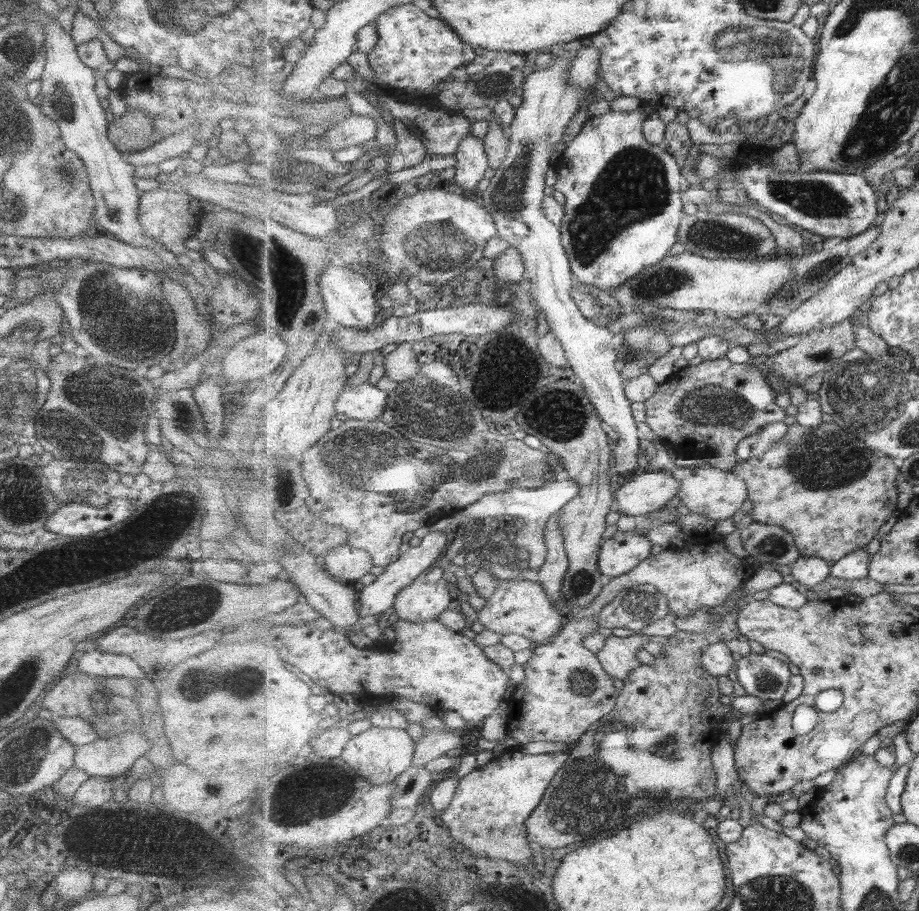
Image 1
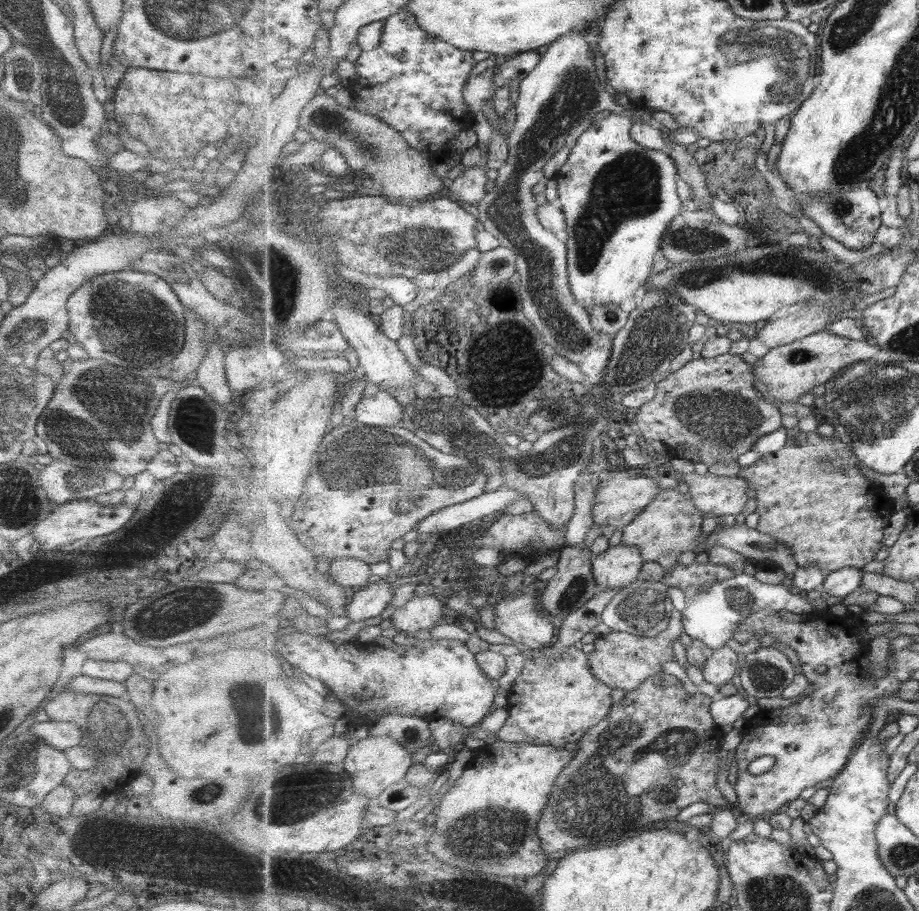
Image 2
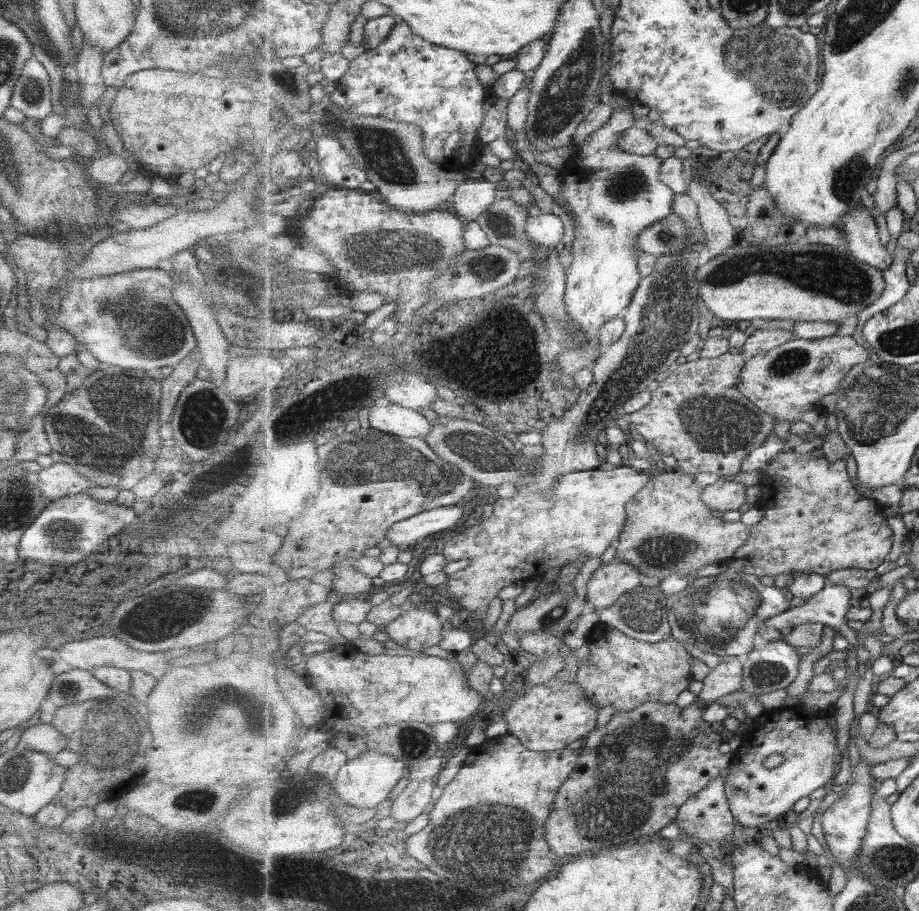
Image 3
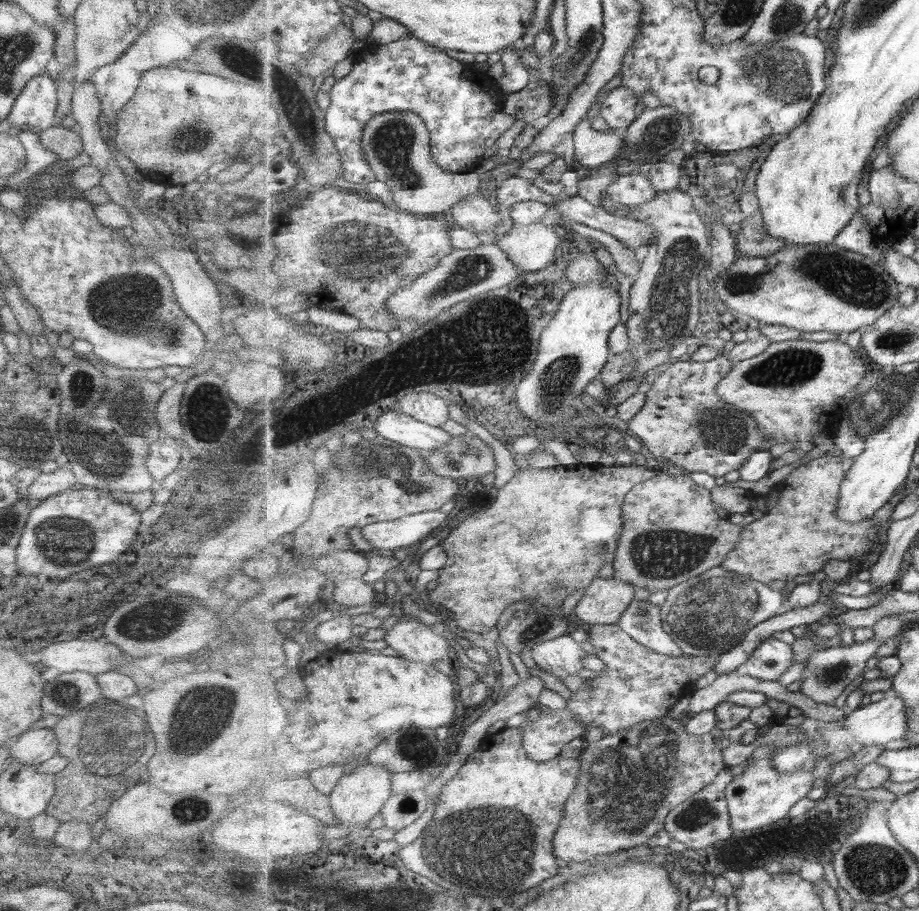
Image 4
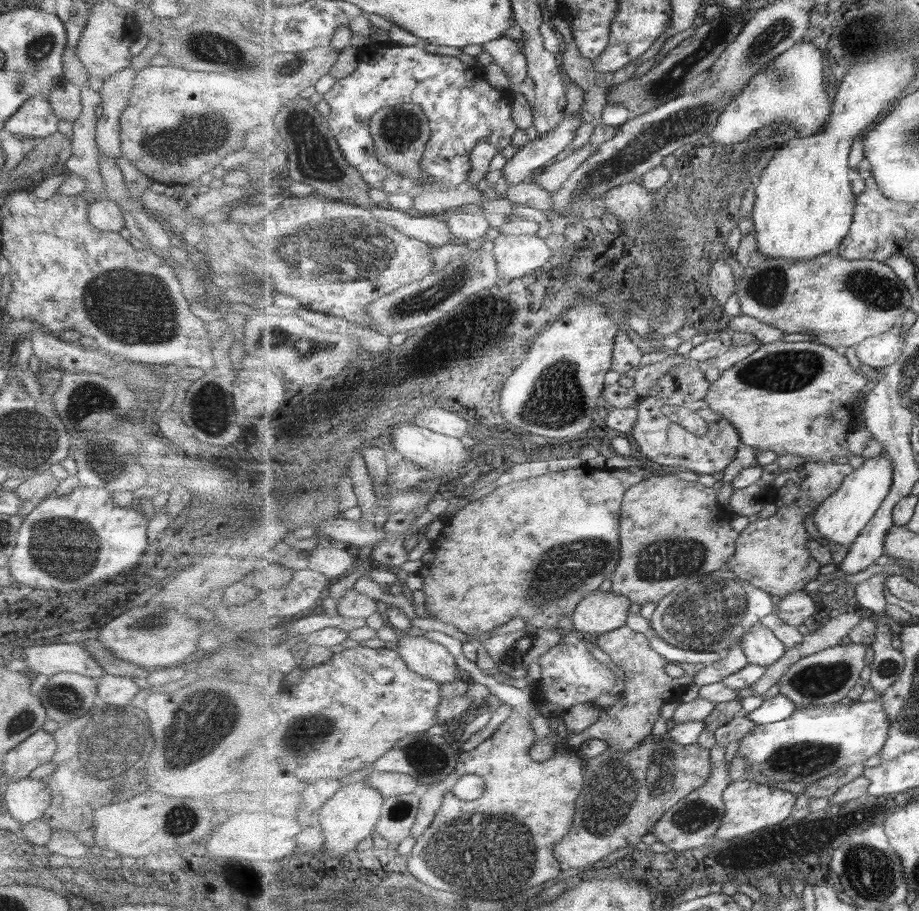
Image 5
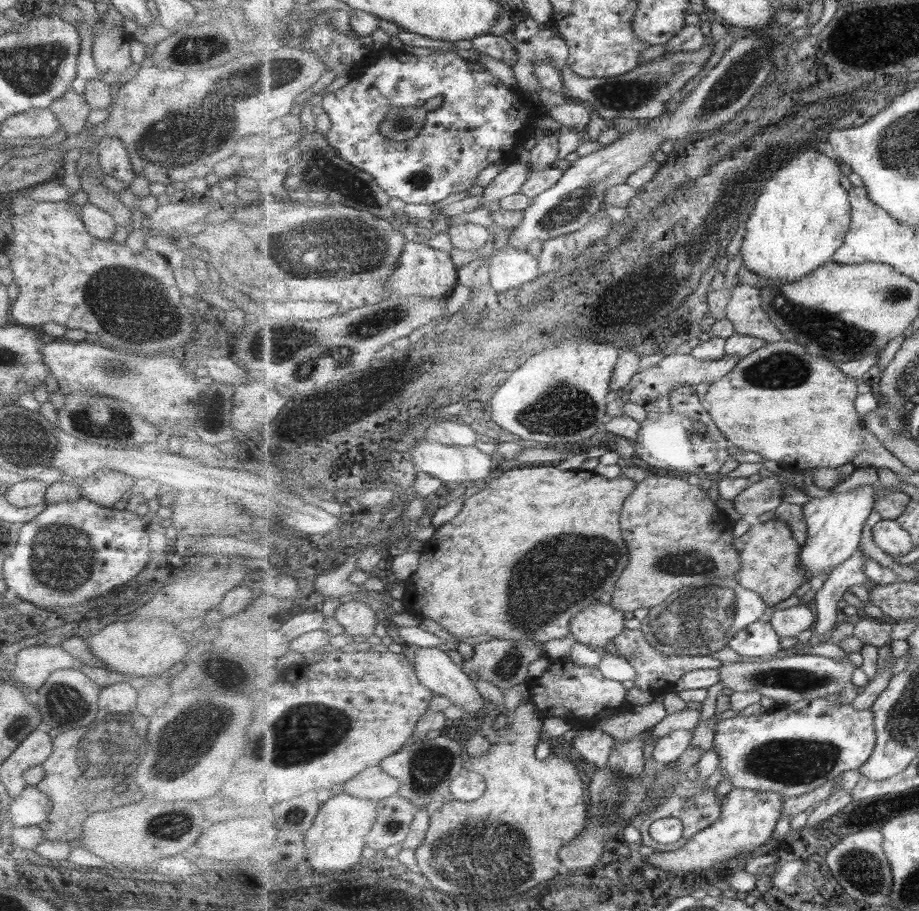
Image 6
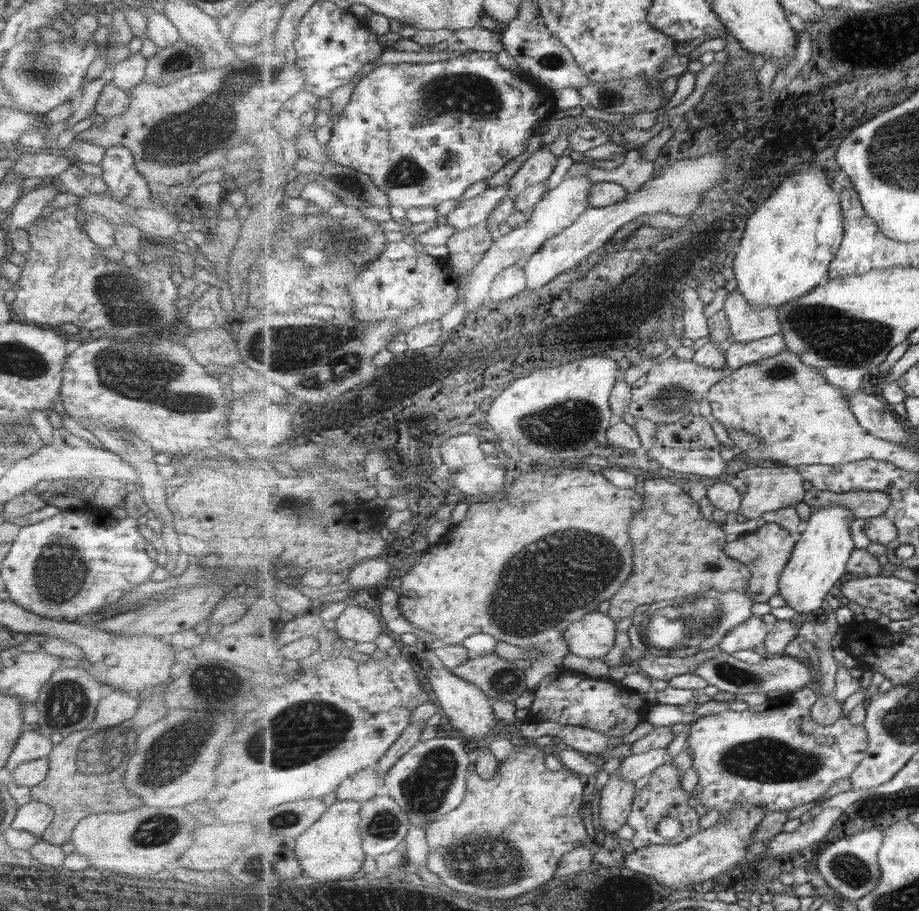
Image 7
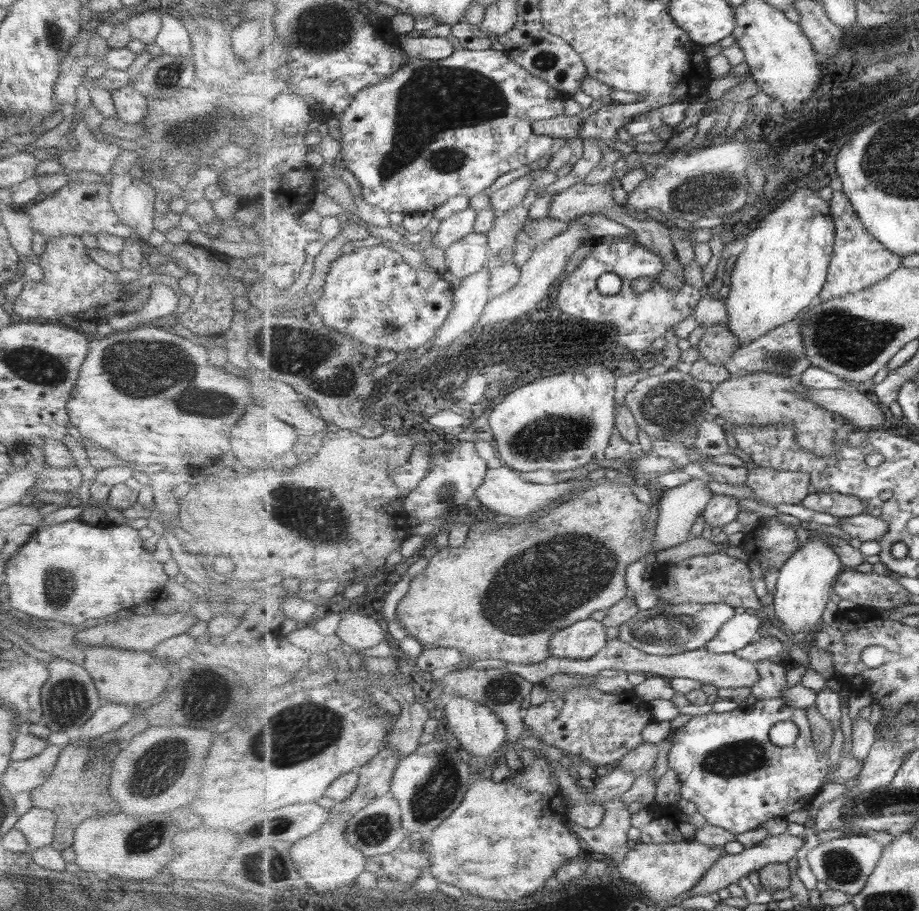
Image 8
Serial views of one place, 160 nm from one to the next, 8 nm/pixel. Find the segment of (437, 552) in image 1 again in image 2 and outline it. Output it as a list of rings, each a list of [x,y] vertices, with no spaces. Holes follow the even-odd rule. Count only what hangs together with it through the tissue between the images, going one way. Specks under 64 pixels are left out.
[[[382,579],[371,583],[364,590],[354,593],[352,602],[347,606],[347,617],[351,622],[357,623],[369,618],[381,616],[387,606],[393,600],[393,592],[396,589],[391,587],[391,579]]]

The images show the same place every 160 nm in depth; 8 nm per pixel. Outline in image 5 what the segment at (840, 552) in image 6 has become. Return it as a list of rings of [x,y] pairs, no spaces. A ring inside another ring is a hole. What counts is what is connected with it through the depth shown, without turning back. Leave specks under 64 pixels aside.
[[[886,452],[875,458],[865,459],[864,463],[843,481],[839,490],[816,508],[812,518],[818,532],[825,540],[851,547],[882,507],[893,481],[894,468]]]

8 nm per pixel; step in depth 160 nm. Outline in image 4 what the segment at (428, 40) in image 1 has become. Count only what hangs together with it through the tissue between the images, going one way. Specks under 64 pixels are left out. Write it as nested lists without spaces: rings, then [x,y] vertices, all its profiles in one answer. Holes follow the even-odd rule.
[[[413,35],[408,36],[407,38],[402,38],[401,40],[397,40],[392,42],[391,44],[379,45],[367,43],[363,46],[363,51],[359,53],[359,57],[357,57],[357,61],[355,61],[354,69],[351,71],[349,76],[345,78],[341,78],[336,80],[335,84],[332,88],[327,92],[331,98],[331,103],[326,112],[326,130],[331,134],[333,138],[333,142],[335,142],[335,146],[337,146],[337,152],[339,152],[339,156],[341,156],[341,166],[343,166],[343,179],[353,184],[369,184],[369,182],[377,181],[377,176],[375,171],[367,162],[367,158],[365,158],[365,154],[363,152],[363,133],[365,133],[365,127],[367,127],[367,123],[371,121],[378,114],[383,114],[385,112],[393,112],[393,111],[405,111],[405,112],[415,112],[419,114],[419,117],[425,122],[428,130],[431,132],[431,149],[433,161],[437,163],[437,165],[441,166],[443,170],[447,172],[457,172],[457,173],[468,173],[473,171],[480,163],[482,159],[485,157],[485,152],[491,148],[491,146],[497,145],[499,138],[503,137],[515,123],[517,120],[510,116],[509,113],[503,110],[503,106],[501,106],[501,100],[499,98],[495,98],[493,96],[493,88],[489,86],[489,84],[483,84],[483,80],[481,80],[481,74],[471,74],[471,72],[459,72],[459,68],[461,68],[463,64],[459,64],[459,59],[451,58],[451,52],[445,54],[443,49],[437,48],[435,45],[427,44],[427,41],[419,40],[415,38]]]

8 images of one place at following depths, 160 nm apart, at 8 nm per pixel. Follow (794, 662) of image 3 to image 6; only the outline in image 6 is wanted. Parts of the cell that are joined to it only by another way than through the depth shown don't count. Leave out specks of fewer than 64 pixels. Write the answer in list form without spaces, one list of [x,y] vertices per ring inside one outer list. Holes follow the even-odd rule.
[[[767,619],[747,626],[734,637],[729,646],[745,657],[773,658],[781,652],[782,642],[779,634]]]

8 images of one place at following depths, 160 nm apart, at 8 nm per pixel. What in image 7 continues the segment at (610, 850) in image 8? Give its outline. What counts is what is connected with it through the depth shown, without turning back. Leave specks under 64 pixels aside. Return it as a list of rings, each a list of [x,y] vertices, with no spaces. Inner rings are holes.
[[[618,769],[611,774],[610,782],[607,783],[602,792],[600,793],[599,809],[600,813],[598,818],[602,825],[603,835],[611,835],[615,837],[615,834],[623,824],[628,824],[628,816],[632,811],[634,805],[635,796],[635,784],[634,782],[626,782],[622,779],[622,776],[618,774]]]

